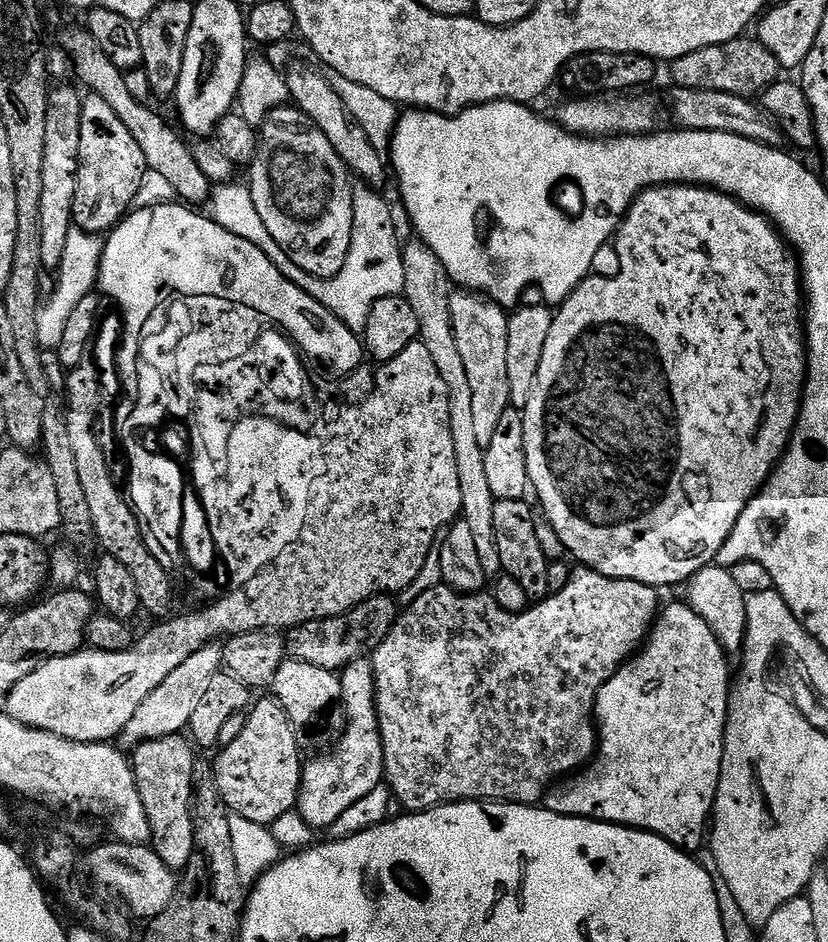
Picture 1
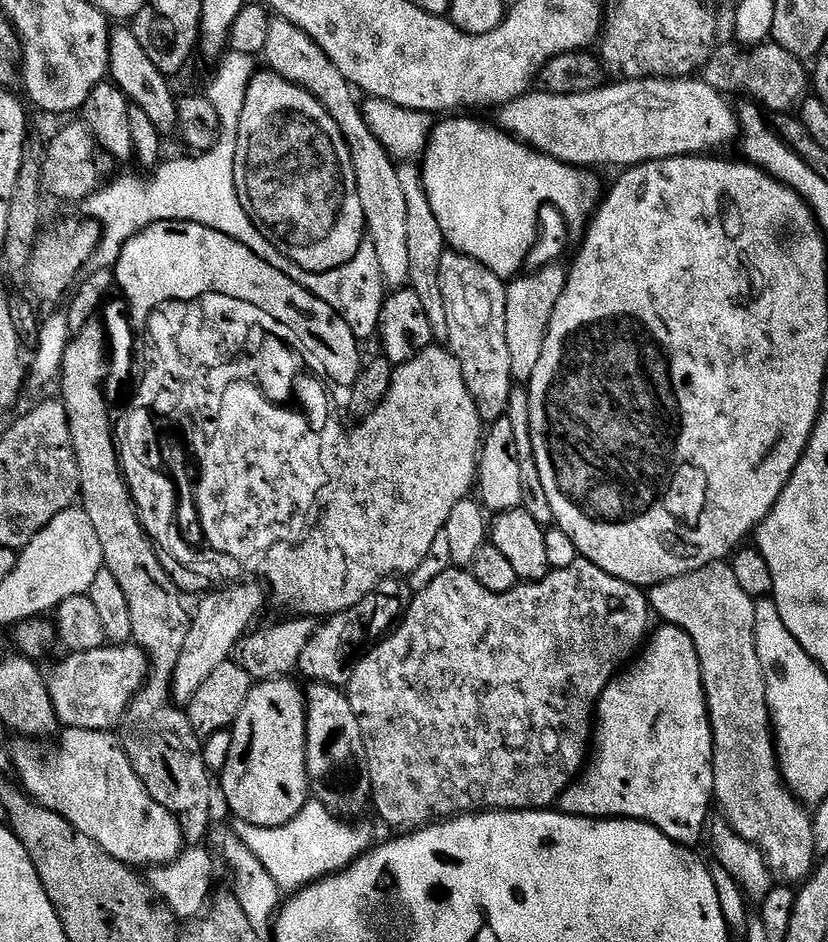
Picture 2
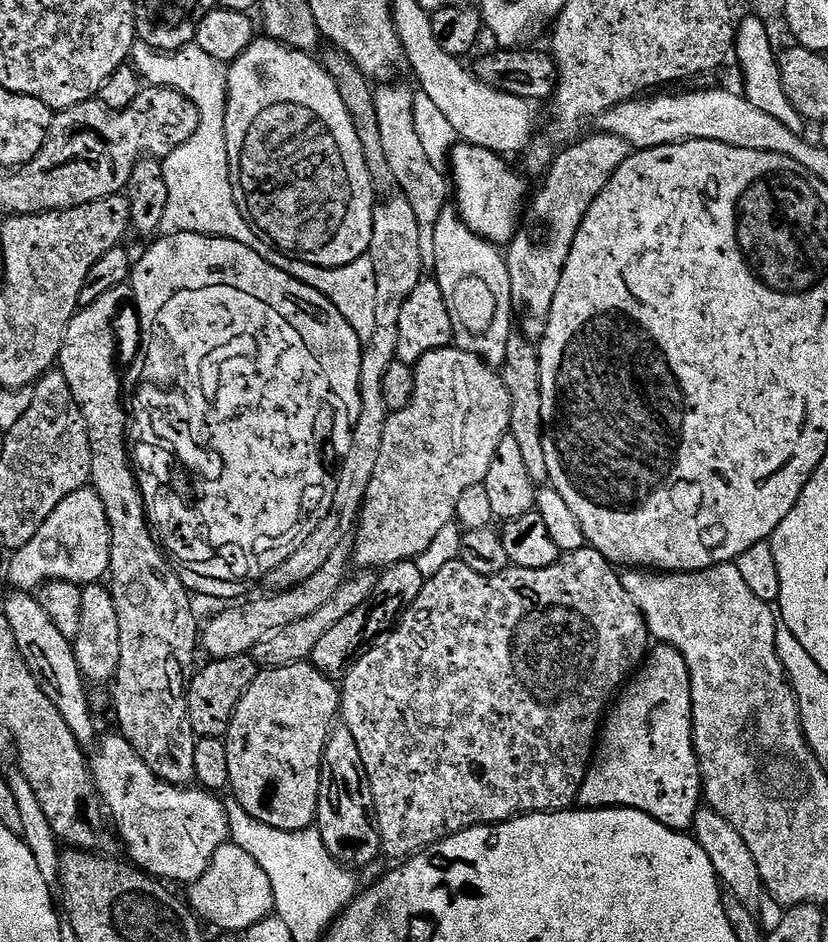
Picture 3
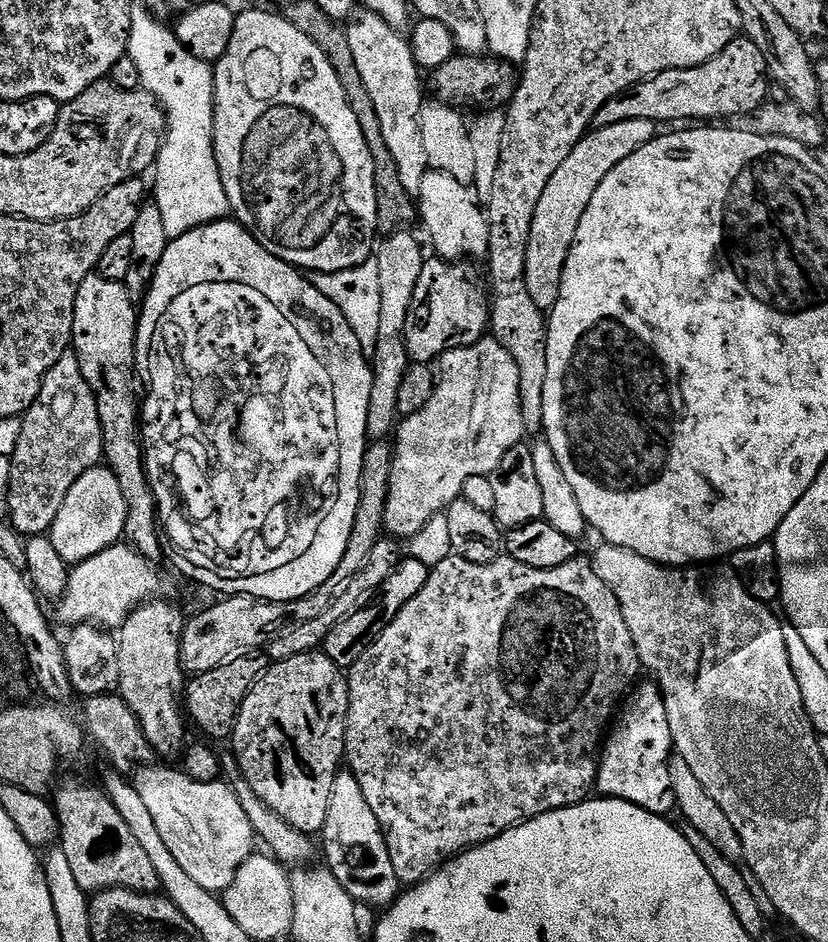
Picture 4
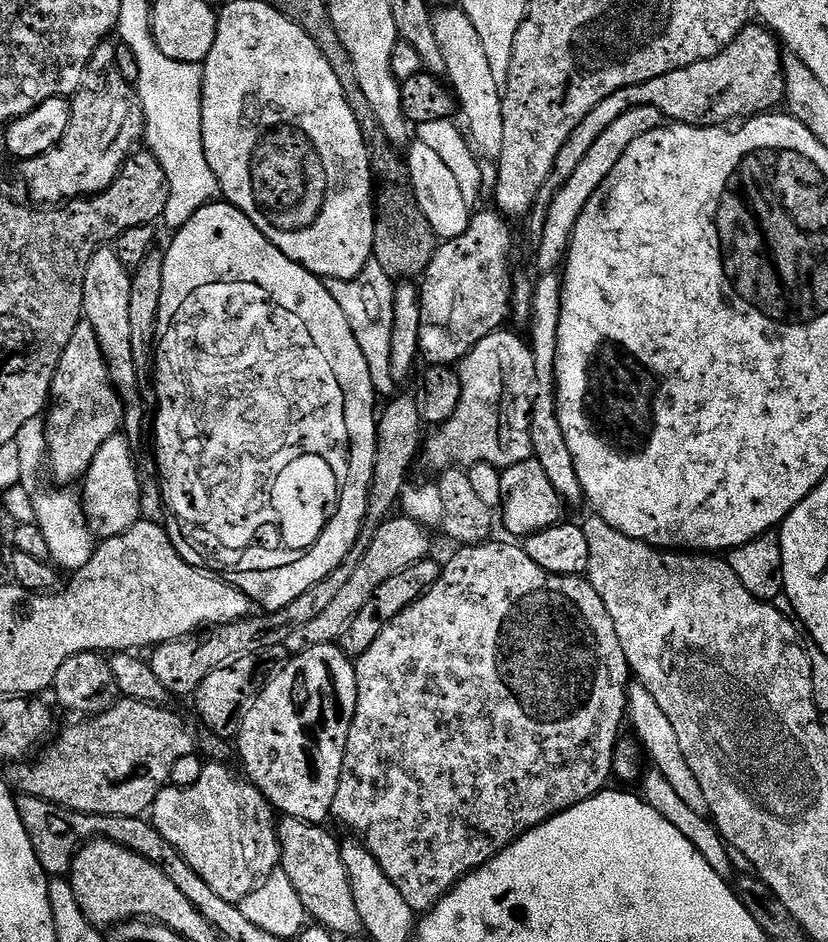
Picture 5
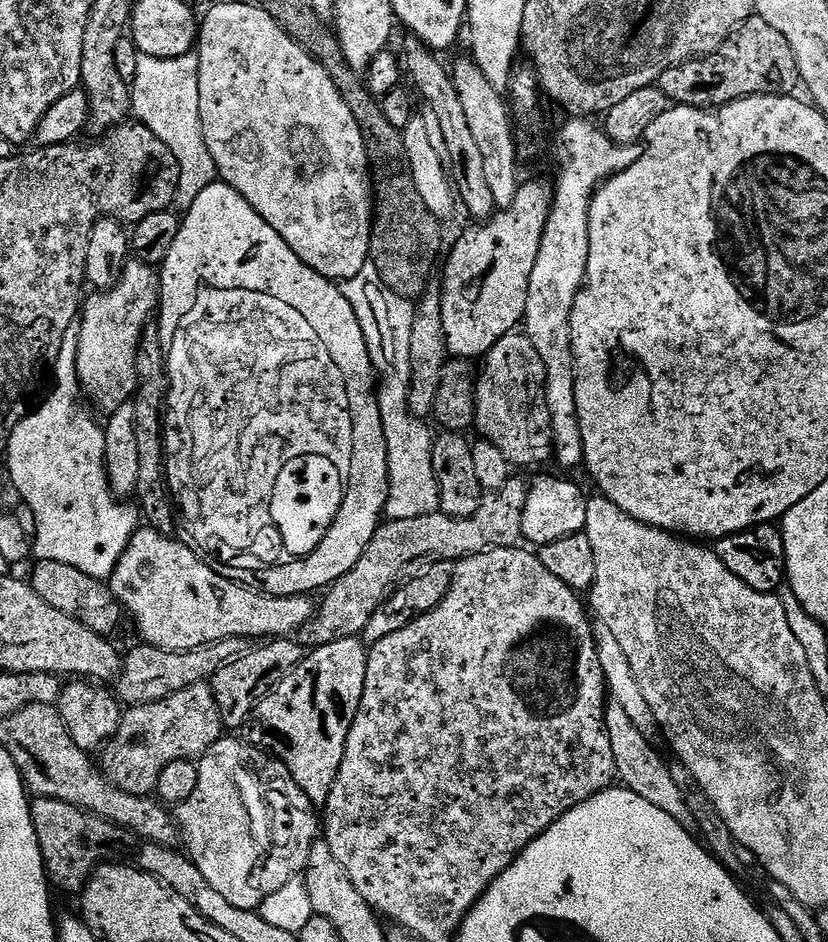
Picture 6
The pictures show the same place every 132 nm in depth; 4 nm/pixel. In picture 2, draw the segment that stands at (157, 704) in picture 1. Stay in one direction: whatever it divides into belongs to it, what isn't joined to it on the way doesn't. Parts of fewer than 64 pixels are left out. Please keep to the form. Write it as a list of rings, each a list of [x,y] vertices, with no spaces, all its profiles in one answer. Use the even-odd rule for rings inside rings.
[[[263,583],[260,584],[232,584],[229,588],[224,588],[221,592],[212,590],[203,597],[204,601],[197,606],[196,612],[191,617],[186,634],[186,646],[182,646],[182,654],[178,658],[178,666],[174,666],[172,675],[172,698],[177,704],[186,706],[194,698],[194,693],[210,678],[210,674],[222,666],[237,651],[238,645],[244,639],[246,633],[253,627],[252,622],[256,615],[264,608],[266,604],[266,588]]]

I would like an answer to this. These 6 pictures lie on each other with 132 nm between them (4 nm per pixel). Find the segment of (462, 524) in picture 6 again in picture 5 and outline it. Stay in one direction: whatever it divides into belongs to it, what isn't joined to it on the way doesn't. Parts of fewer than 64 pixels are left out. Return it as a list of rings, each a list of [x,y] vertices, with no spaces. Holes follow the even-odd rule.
[[[403,514],[393,515],[385,520],[367,541],[368,549],[363,549],[354,574],[350,574],[350,582],[346,582],[342,590],[338,590],[330,606],[326,606],[326,610],[322,610],[318,618],[306,622],[306,626],[288,634],[286,648],[289,648],[289,653],[305,652],[314,644],[336,644],[348,623],[356,617],[358,610],[362,610],[362,606],[366,606],[366,602],[370,602],[374,590],[378,590],[382,582],[387,582],[389,578],[394,578],[394,574],[402,574],[402,570],[410,570],[410,566],[429,559],[431,552],[428,551],[432,548],[432,540],[428,537],[428,532],[425,525]]]

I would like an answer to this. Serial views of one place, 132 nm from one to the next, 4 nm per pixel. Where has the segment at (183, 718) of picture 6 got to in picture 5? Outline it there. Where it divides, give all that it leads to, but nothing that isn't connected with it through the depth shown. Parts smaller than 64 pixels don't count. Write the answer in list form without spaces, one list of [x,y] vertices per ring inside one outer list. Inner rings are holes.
[[[121,699],[113,703],[108,711],[85,719],[88,720],[85,724],[70,725],[56,741],[53,739],[39,753],[40,760],[32,758],[27,762],[13,763],[6,779],[17,793],[42,798],[75,812],[85,812],[87,816],[143,817],[171,781],[174,762],[193,755],[198,748],[197,737],[188,733],[187,722],[170,709],[159,704]]]

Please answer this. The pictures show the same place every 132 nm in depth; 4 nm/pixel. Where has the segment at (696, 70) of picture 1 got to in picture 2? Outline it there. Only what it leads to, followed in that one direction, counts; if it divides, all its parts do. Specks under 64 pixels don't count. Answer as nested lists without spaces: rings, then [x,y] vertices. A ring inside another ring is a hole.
[[[765,42],[749,48],[732,44],[726,45],[725,48],[724,45],[717,47],[702,70],[702,78],[710,86],[714,86],[714,90],[725,94],[745,92],[746,95],[753,96],[756,99],[753,101],[757,105],[763,106],[772,114],[791,113],[793,110],[799,109],[810,92],[810,72],[809,69],[808,72],[804,69],[807,68],[805,61],[799,60],[794,54],[790,54],[790,50],[782,50],[782,46],[778,46],[774,42]]]

